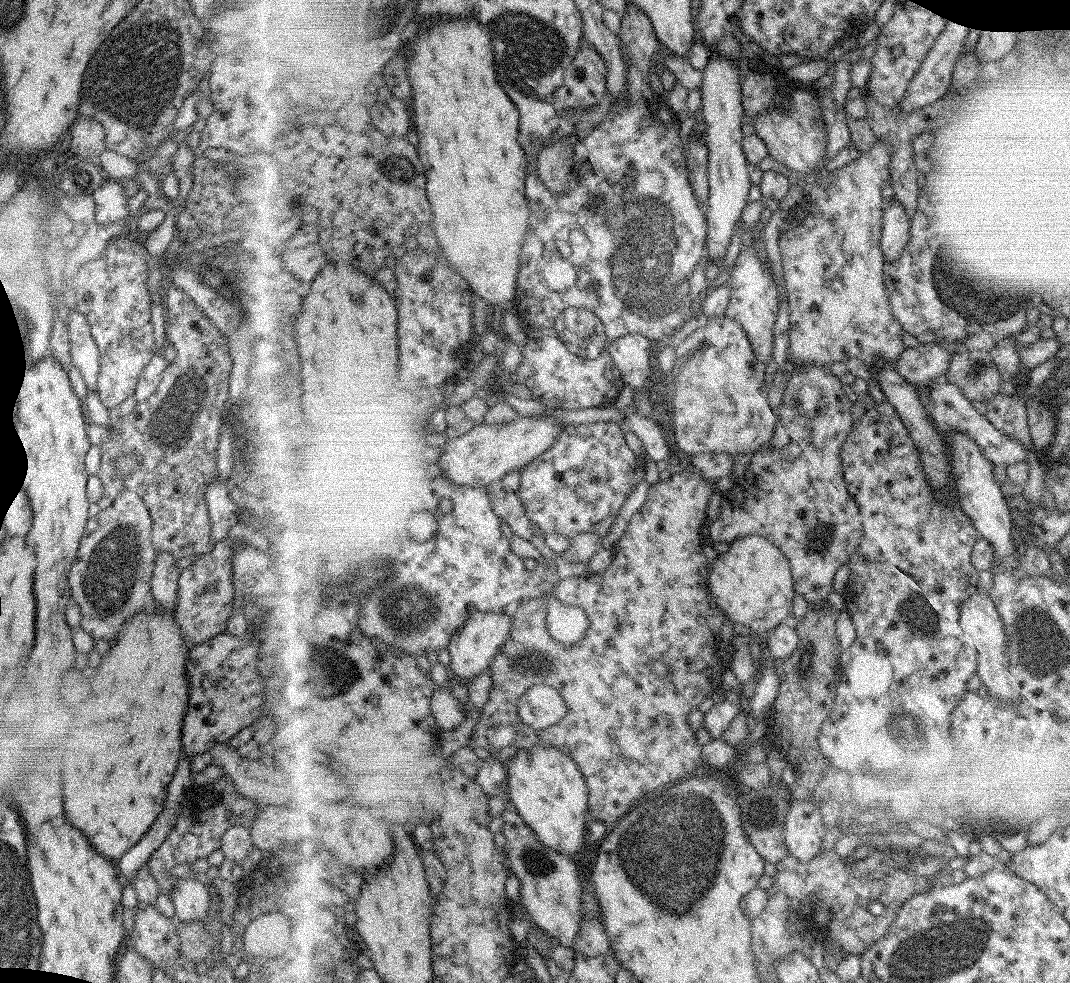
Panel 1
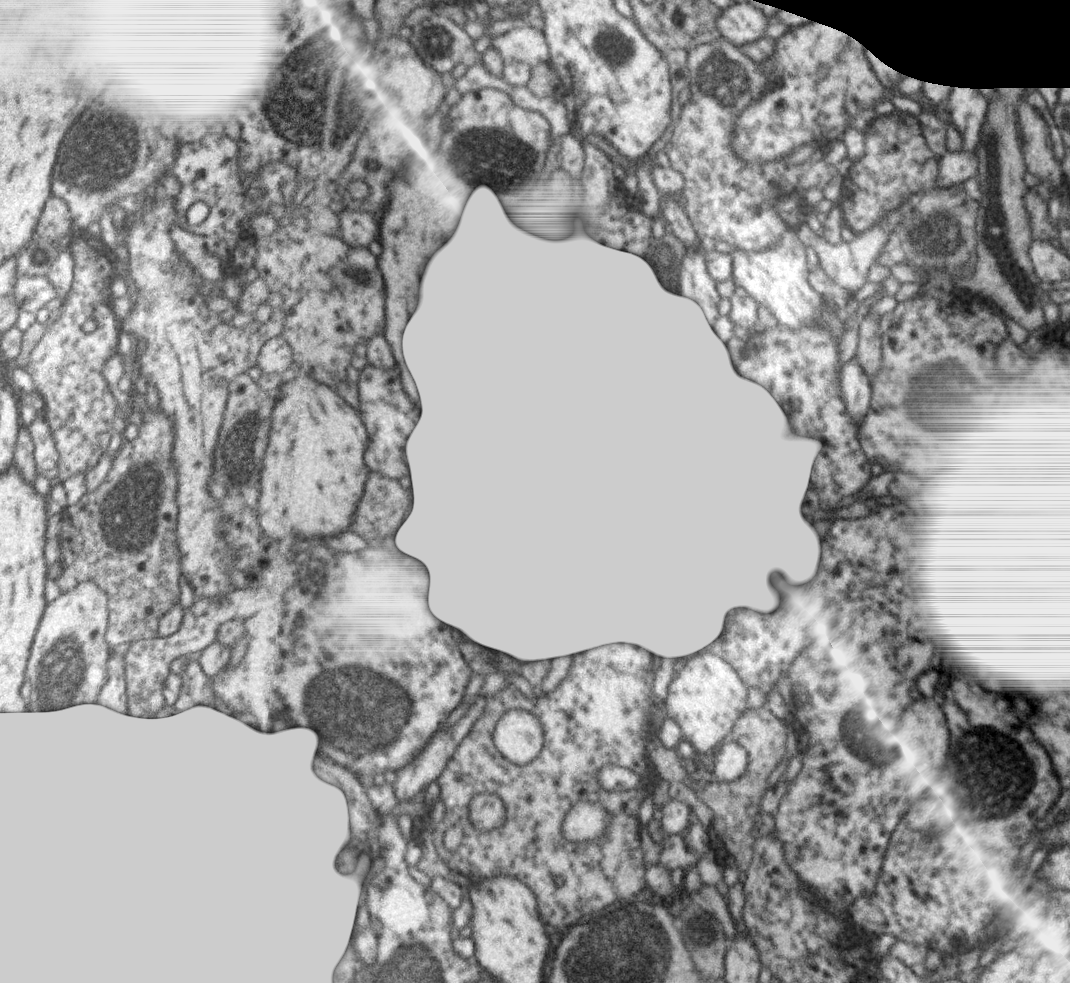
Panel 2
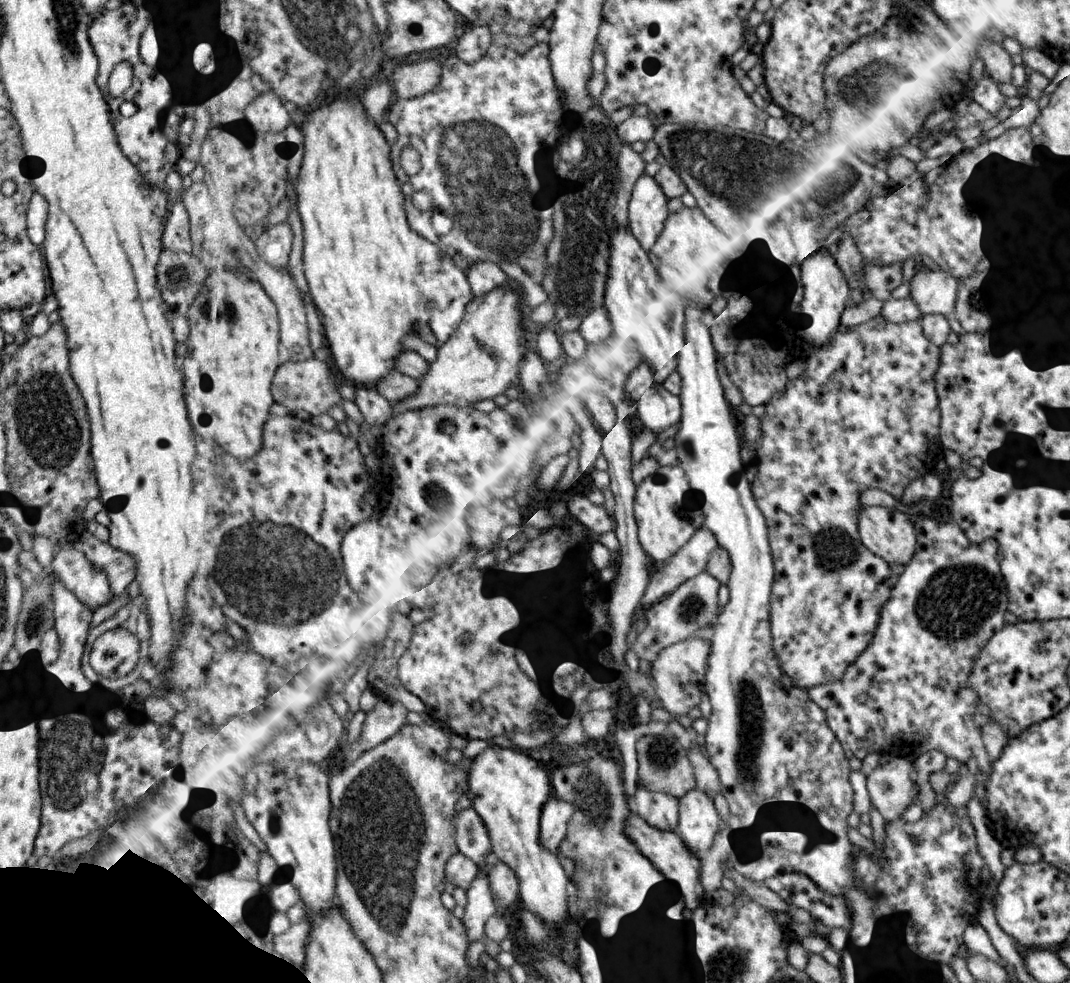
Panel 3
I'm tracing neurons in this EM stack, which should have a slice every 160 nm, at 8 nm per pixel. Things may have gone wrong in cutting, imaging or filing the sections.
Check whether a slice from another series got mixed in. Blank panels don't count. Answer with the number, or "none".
none

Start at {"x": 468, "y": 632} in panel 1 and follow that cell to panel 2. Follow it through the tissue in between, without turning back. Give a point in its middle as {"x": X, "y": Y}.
{"x": 428, "y": 768}

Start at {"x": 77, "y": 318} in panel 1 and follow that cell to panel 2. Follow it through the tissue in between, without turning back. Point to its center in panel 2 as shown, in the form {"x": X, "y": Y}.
{"x": 45, "y": 459}

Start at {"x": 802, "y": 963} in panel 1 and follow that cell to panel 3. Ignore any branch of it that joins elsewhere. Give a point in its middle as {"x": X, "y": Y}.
{"x": 666, "y": 849}

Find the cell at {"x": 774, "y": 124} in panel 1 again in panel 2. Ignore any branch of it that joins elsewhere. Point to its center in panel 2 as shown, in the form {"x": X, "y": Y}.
{"x": 778, "y": 279}

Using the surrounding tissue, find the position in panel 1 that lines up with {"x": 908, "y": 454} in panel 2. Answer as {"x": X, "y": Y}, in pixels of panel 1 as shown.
{"x": 942, "y": 329}

